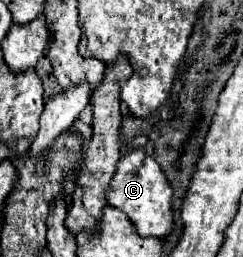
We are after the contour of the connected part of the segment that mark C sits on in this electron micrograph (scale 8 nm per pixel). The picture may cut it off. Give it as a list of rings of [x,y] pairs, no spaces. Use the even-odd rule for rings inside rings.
[[[131,150],[117,162],[117,172],[111,180],[109,204],[123,210],[129,216],[137,234],[155,238],[165,238],[167,234],[171,234],[175,228],[171,200],[173,200],[173,188],[167,182],[167,176],[159,168],[159,164],[143,150]]]

